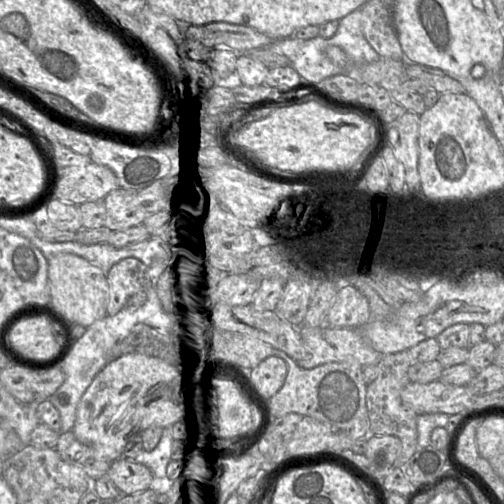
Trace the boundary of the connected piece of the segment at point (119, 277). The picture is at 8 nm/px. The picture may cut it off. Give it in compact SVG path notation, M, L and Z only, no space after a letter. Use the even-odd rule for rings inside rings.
M126 258L106 273L108 304L106 315L117 314L125 307L140 307L147 299L151 285L147 267L138 259Z

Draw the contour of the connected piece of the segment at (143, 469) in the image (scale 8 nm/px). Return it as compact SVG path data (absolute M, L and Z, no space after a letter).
M126 457L111 463L106 475L124 495L141 493L150 488L153 481L149 468Z

